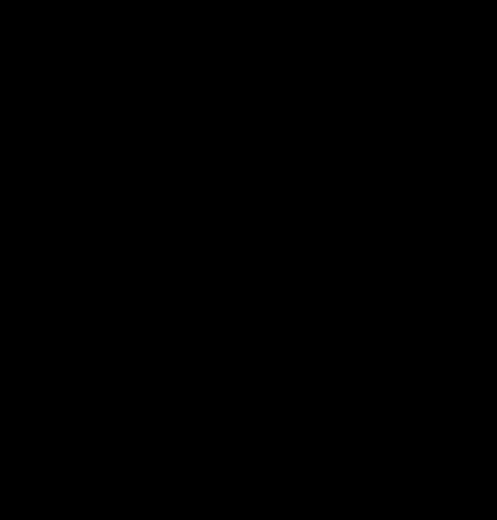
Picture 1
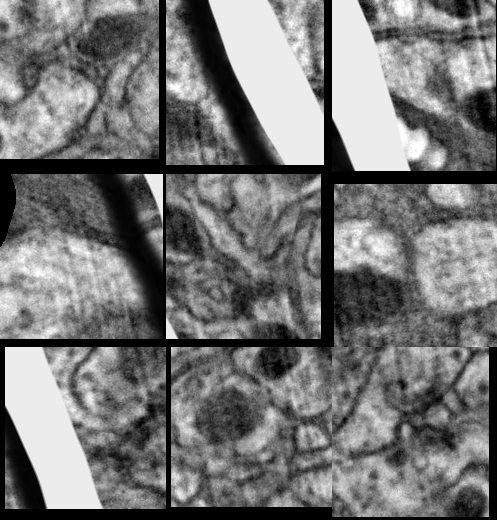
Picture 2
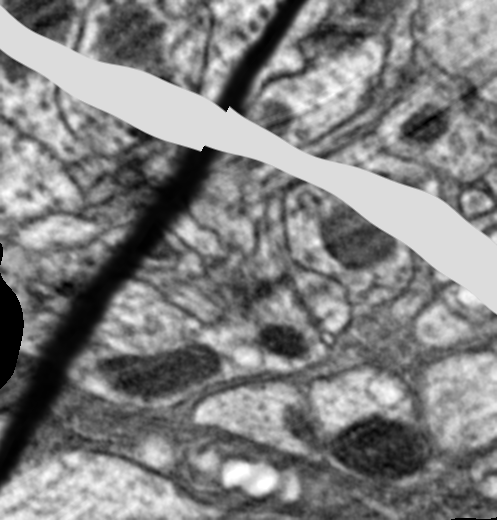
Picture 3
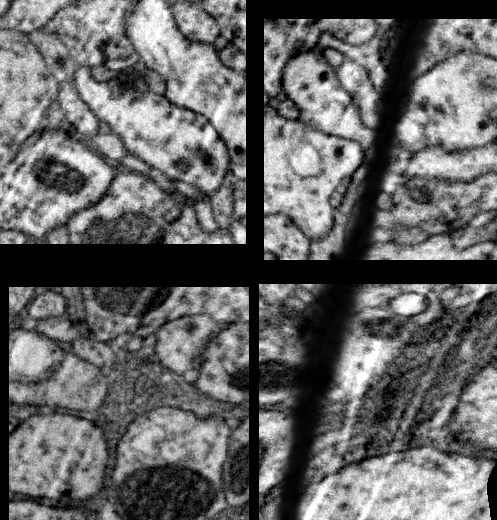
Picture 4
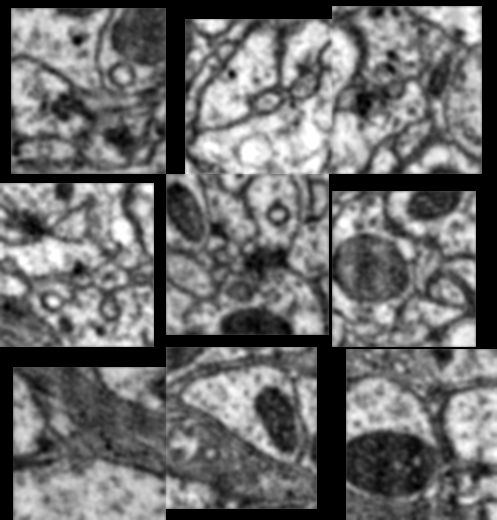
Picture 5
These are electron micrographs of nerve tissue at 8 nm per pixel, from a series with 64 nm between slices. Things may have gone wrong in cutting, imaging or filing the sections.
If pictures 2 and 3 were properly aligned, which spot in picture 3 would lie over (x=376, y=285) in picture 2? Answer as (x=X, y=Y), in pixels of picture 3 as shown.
(x=389, y=433)

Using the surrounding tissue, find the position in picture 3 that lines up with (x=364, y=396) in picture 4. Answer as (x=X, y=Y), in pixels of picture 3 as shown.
(x=96, y=396)

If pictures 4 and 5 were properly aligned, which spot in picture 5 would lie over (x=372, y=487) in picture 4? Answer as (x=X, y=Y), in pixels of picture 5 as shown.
(x=121, y=491)

